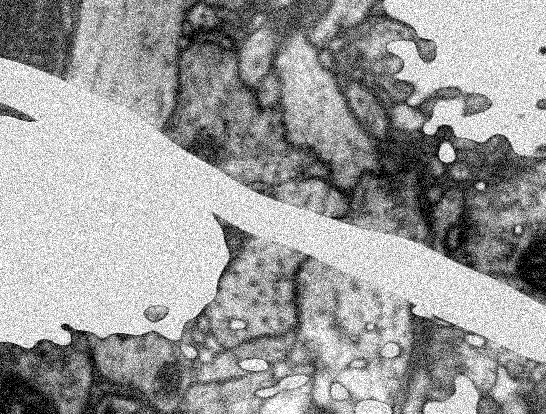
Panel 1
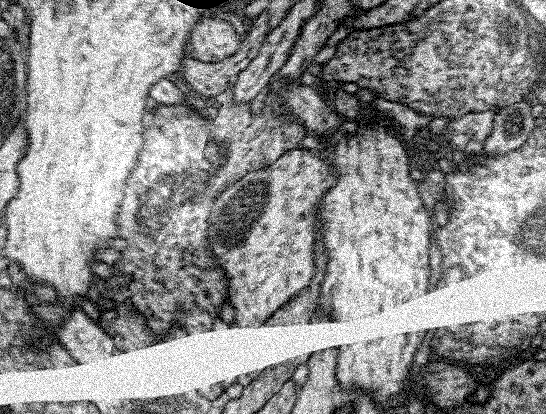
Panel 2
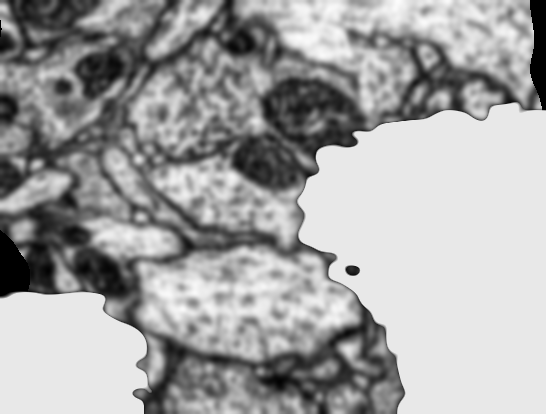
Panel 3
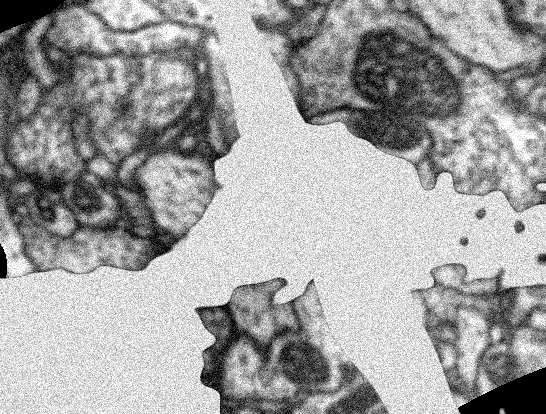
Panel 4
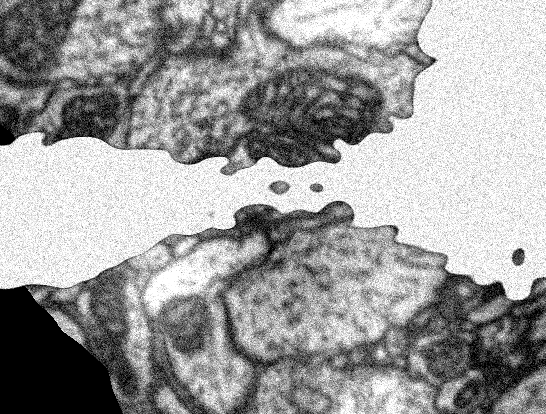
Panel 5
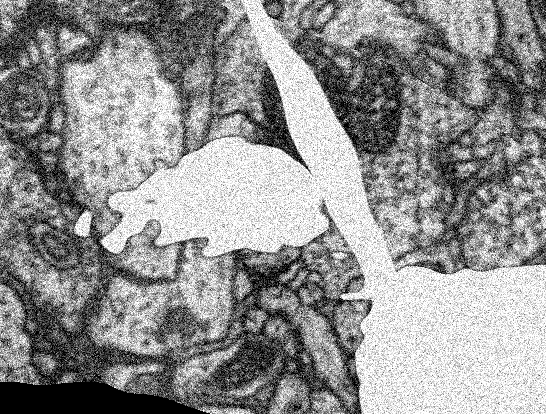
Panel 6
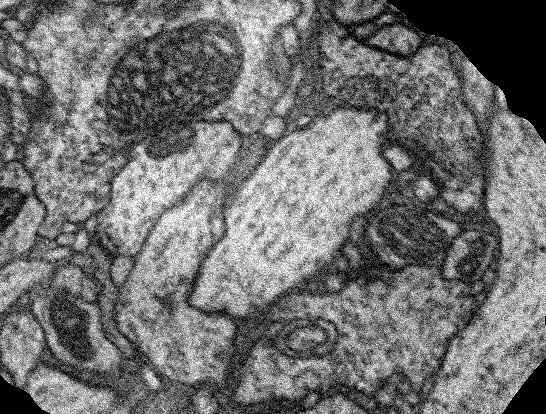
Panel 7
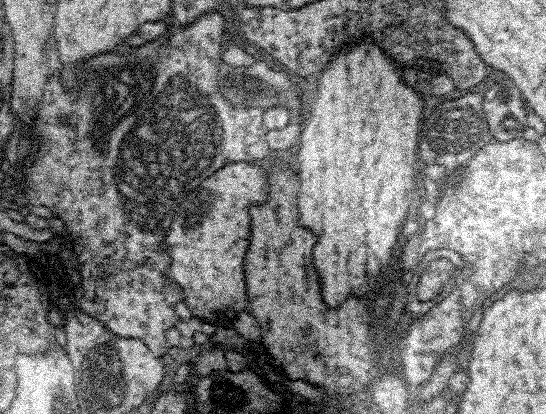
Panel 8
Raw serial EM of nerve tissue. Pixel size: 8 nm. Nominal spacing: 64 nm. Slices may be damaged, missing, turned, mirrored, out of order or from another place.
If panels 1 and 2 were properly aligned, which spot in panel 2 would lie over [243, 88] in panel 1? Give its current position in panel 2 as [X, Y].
[229, 113]

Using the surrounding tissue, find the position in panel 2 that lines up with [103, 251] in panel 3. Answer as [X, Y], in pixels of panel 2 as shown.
[329, 406]

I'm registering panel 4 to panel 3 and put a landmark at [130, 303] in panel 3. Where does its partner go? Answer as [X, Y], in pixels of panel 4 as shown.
[278, 354]

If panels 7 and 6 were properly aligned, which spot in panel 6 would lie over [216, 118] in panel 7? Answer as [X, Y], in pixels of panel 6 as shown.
[252, 114]

